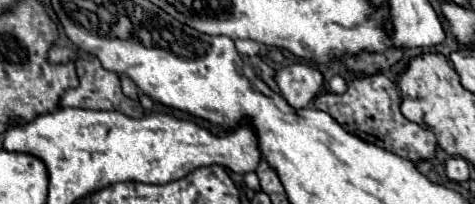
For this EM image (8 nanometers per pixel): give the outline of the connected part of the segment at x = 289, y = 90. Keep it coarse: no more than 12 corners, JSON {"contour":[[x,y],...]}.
{"contour":[[293,63],[275,71],[291,107],[303,109],[319,93],[323,75]]}

